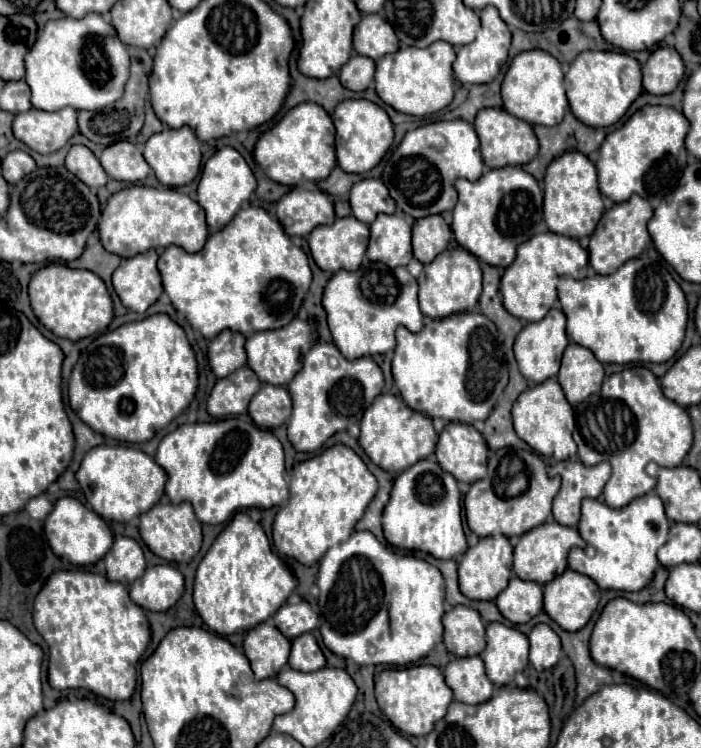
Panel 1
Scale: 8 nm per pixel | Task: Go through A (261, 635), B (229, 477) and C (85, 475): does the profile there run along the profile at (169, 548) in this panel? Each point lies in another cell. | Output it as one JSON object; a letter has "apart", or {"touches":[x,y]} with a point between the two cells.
{"A":"apart","B":{"touches":[191,506]},"C":{"touches":[150,508]}}

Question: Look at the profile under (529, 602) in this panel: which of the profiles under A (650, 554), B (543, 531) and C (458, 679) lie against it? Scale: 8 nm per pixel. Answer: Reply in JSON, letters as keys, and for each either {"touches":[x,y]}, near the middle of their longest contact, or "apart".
{"A":"apart","B":{"touches":[527,580]},"C":"apart"}

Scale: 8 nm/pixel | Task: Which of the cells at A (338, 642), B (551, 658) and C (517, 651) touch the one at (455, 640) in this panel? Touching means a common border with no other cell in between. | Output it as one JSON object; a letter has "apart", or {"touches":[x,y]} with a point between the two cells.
{"A":{"touches":[442,624]},"B":"apart","C":{"touches":[485,639]}}

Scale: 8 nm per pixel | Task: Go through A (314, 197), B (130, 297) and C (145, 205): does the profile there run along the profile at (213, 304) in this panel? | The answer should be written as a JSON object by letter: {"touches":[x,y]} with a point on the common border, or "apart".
{"A":{"touches":[283,227]},"B":{"touches":[157,266]},"C":{"touches":[185,249]}}

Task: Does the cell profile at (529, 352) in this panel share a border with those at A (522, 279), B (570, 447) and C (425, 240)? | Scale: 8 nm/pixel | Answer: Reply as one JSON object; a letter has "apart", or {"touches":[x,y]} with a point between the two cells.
{"A":{"touches":[539,319]},"B":{"touches":[544,380]},"C":"apart"}

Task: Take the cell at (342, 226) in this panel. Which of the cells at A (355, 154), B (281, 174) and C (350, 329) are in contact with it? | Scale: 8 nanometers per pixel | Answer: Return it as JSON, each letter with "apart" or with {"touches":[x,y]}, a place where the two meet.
{"A":"apart","B":"apart","C":{"touches":[347,269]}}

